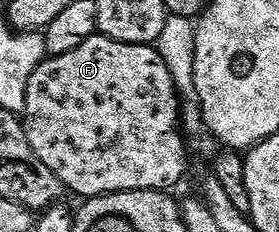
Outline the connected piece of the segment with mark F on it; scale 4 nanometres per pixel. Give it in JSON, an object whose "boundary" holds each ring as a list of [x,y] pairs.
{"boundary":[[[95,33],[84,41],[84,45],[72,49],[72,53],[60,53],[43,59],[41,65],[32,73],[28,81],[28,97],[24,100],[24,126],[28,145],[32,145],[32,153],[60,177],[63,188],[67,192],[75,191],[83,200],[94,199],[97,195],[111,195],[121,191],[164,191],[169,192],[186,175],[186,155],[188,159],[188,142],[180,126],[179,96],[168,65],[154,45],[128,45],[120,41],[112,41],[108,37]]]}

